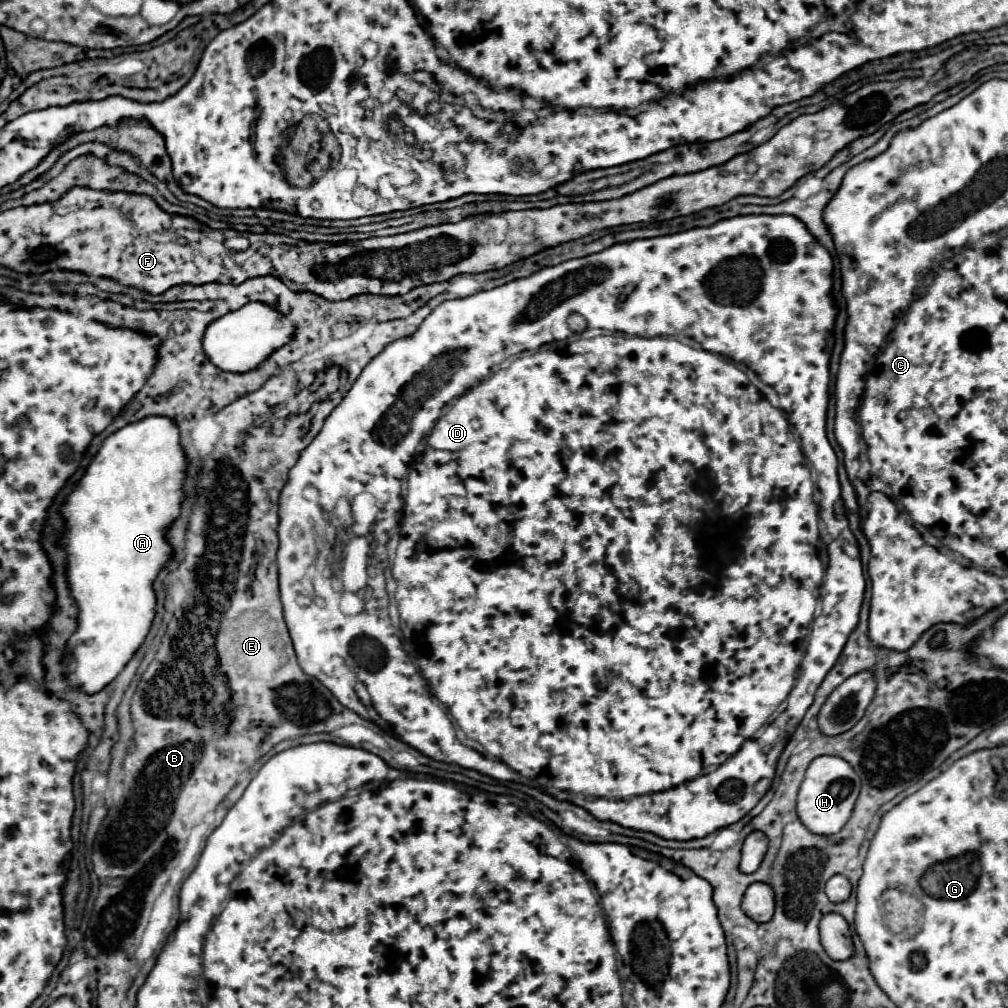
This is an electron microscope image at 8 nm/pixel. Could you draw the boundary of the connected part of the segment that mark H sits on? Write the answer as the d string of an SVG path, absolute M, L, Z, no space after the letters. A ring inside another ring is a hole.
M816 757L798 791L798 817L816 835L838 833L850 819L860 795L860 777L842 757Z

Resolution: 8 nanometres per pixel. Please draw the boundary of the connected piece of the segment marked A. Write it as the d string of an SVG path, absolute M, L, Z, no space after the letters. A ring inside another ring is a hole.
M144 417L142 421L118 429L102 443L78 487L62 505L68 527L62 537L62 547L68 551L68 583L80 609L78 629L66 645L64 671L70 685L84 693L104 689L134 657L150 633L156 617L154 579L174 555L166 535L170 525L180 517L186 499L186 473L188 461L184 447L180 445L178 425L170 421L170 417Z

